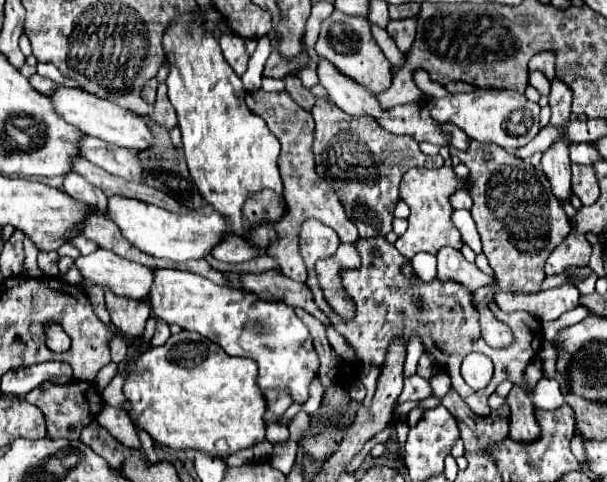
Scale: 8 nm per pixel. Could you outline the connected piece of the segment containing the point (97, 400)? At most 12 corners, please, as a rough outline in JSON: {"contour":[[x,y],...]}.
{"contour":[[44,382],[24,400],[50,438],[78,440],[104,406],[96,386]]}

